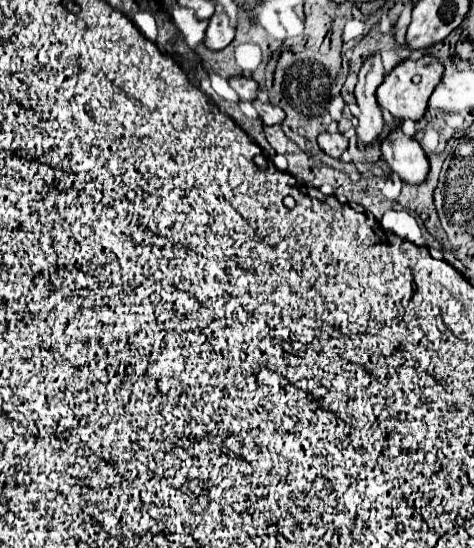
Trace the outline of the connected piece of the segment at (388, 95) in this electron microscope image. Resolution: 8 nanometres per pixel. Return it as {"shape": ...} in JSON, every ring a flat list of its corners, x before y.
{"shape":[[421,56,419,60,403,60,401,64,397,64,387,76,385,80,381,82,381,86,377,88,377,100,383,108,387,108,397,120,405,120,405,118,411,118,411,120,419,120,423,118,423,112,427,108,427,102,429,102,429,96,431,92,435,90,435,86,439,84,441,76,443,76,443,64,435,58,435,56]]}

